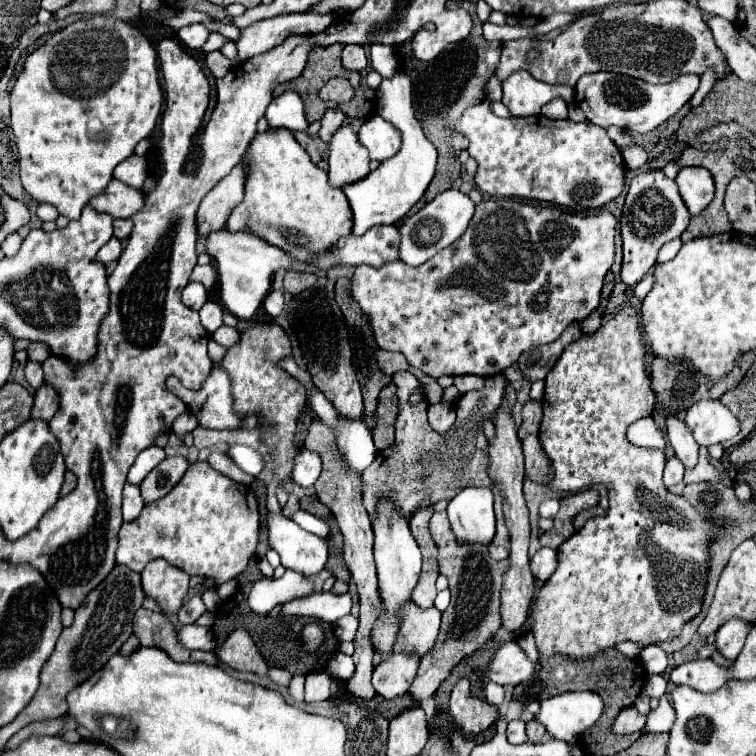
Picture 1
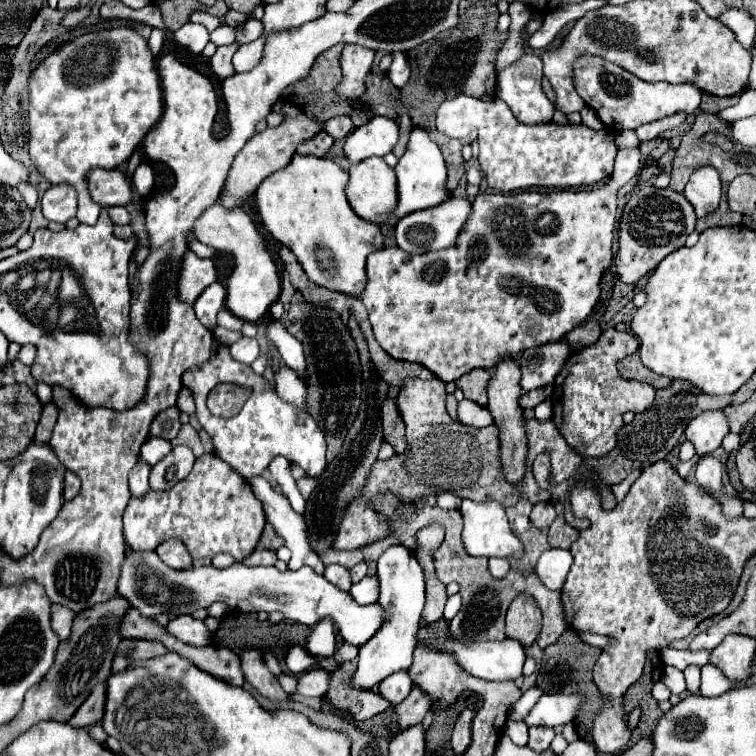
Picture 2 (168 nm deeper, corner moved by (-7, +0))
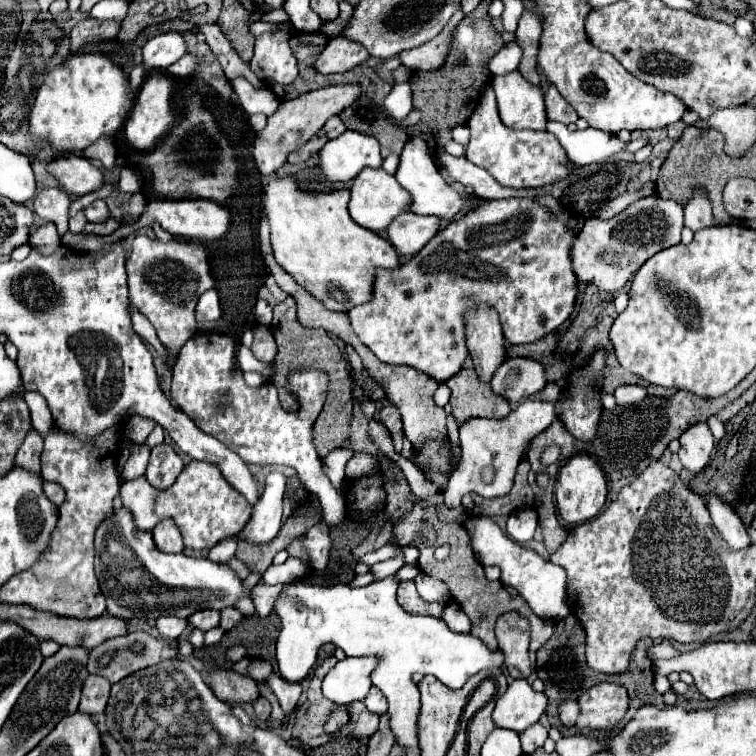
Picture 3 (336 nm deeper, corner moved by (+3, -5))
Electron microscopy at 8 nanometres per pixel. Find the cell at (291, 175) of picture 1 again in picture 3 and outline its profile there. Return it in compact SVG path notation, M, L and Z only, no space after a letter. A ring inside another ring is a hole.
M294 176L274 178L262 192L262 214L270 224L272 250L278 264L328 310L346 312L372 294L374 268L400 266L386 238L362 228L348 214L350 190L302 190Z

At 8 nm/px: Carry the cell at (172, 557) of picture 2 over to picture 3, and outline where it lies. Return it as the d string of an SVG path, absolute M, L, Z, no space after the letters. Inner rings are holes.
M162 520L154 530L154 544L158 546L160 552L170 552L170 554L178 554L184 552L184 544L182 544L182 536L176 528L176 524L172 520Z

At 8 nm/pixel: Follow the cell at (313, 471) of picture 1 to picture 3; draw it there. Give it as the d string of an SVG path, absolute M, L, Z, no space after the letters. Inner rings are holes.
M198 332L180 350L172 372L172 398L178 408L188 414L198 428L226 444L246 464L284 464L298 472L306 490L314 492L324 510L324 522L336 526L346 520L344 496L336 492L330 480L322 474L322 460L314 448L314 420L326 398L326 374L318 370L294 372L290 390L298 394L298 412L288 412L280 406L274 386L252 388L244 382L242 370L236 366L236 342L218 332ZM230 392L230 406L218 408L216 394Z

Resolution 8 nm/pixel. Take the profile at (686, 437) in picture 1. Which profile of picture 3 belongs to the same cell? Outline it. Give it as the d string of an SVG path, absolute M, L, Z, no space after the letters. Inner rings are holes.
M710 492L708 496L704 496L706 500L706 508L710 512L712 524L718 528L718 532L722 534L722 538L734 548L746 548L750 544L750 538L746 534L744 524L738 520L738 516L734 516L734 510L730 508L730 504L726 504L724 498L720 498L718 494Z

